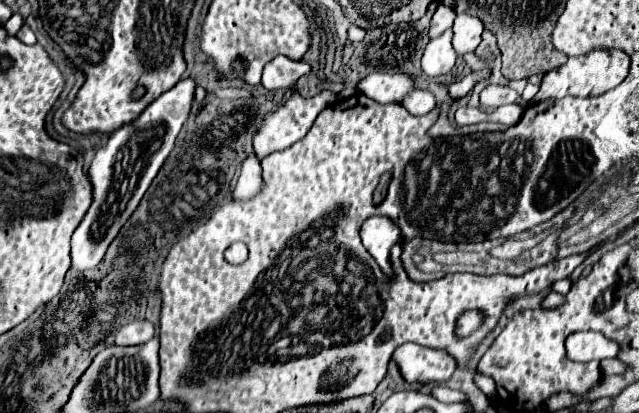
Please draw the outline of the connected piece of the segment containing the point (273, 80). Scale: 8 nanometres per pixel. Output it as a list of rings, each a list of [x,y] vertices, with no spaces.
[[[279,55],[263,67],[261,83],[267,90],[280,88],[280,86],[294,86],[294,79],[298,75],[311,73],[311,65],[305,61],[292,61],[288,57]]]

